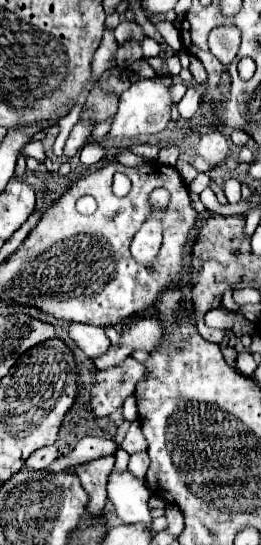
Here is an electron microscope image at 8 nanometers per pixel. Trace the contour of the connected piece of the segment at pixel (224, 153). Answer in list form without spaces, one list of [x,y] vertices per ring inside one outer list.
[[[209,130],[201,136],[197,156],[209,160],[211,164],[221,164],[229,156],[229,140],[221,130]]]

